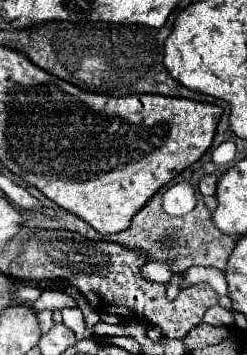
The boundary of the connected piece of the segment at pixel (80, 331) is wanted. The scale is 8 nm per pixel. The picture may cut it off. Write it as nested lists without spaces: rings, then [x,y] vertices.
[[[79,307],[75,309],[61,309],[63,313],[63,323],[77,335],[77,339],[85,339],[87,333],[85,333],[85,321],[83,321],[83,313]]]

